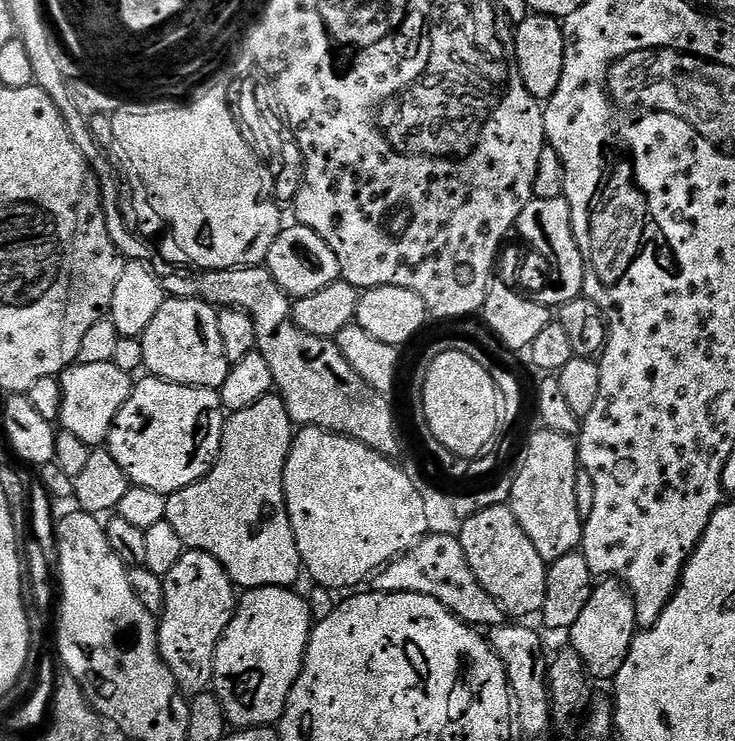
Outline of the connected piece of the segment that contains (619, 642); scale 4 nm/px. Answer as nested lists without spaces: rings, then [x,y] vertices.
[[[604,578],[593,587],[590,594],[590,602],[586,602],[578,622],[574,622],[574,626],[570,630],[570,636],[572,636],[570,646],[576,651],[578,658],[582,658],[584,668],[588,672],[589,677],[596,678],[596,676],[601,676],[602,679],[611,681],[618,674],[618,670],[622,670],[622,662],[626,662],[626,654],[634,642],[637,631],[636,603],[632,593],[620,580]]]

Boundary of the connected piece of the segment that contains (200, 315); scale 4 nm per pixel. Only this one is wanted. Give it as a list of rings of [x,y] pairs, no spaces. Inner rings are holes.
[[[177,296],[165,299],[163,306],[154,314],[150,326],[146,326],[143,336],[139,337],[144,355],[144,368],[161,380],[169,380],[171,384],[185,384],[195,388],[214,388],[219,390],[222,382],[226,382],[229,362],[222,350],[222,334],[218,330],[219,311],[204,300],[191,300]]]

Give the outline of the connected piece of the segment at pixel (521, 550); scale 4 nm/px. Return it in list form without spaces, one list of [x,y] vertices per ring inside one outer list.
[[[499,504],[493,508],[487,508],[481,512],[475,512],[468,520],[463,521],[458,528],[458,539],[462,550],[466,550],[466,562],[470,562],[470,570],[482,582],[482,586],[492,597],[504,607],[505,613],[516,618],[528,618],[531,612],[539,613],[546,602],[546,578],[548,577],[548,565],[534,550],[530,538],[518,526],[518,518],[514,518],[511,507]]]

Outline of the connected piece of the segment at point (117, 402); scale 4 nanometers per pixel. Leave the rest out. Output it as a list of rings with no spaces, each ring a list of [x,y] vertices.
[[[77,362],[64,369],[58,379],[62,390],[59,427],[75,434],[81,442],[86,442],[89,446],[103,445],[114,426],[114,418],[118,418],[122,406],[130,398],[134,387],[133,373],[118,370],[118,366],[112,362]]]

